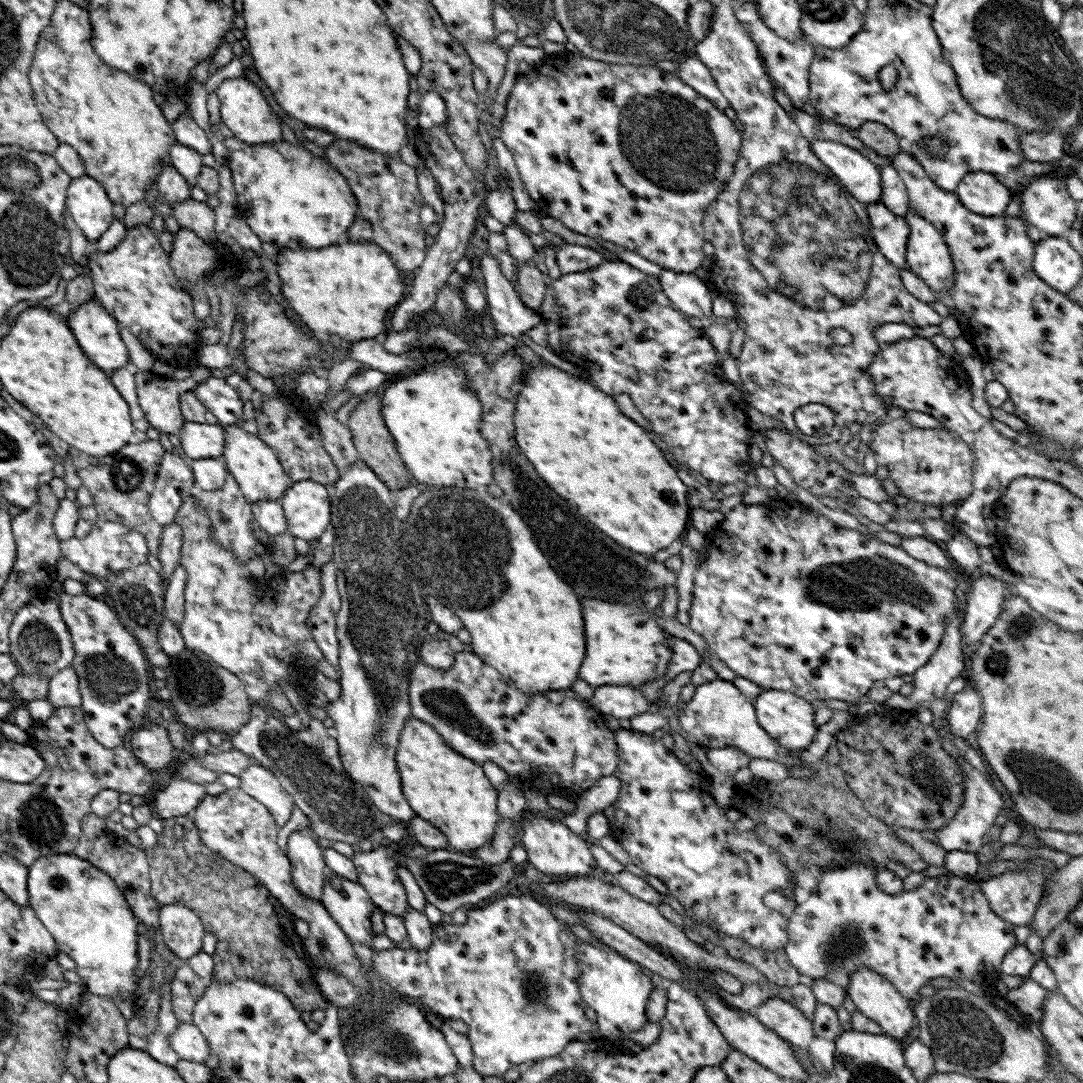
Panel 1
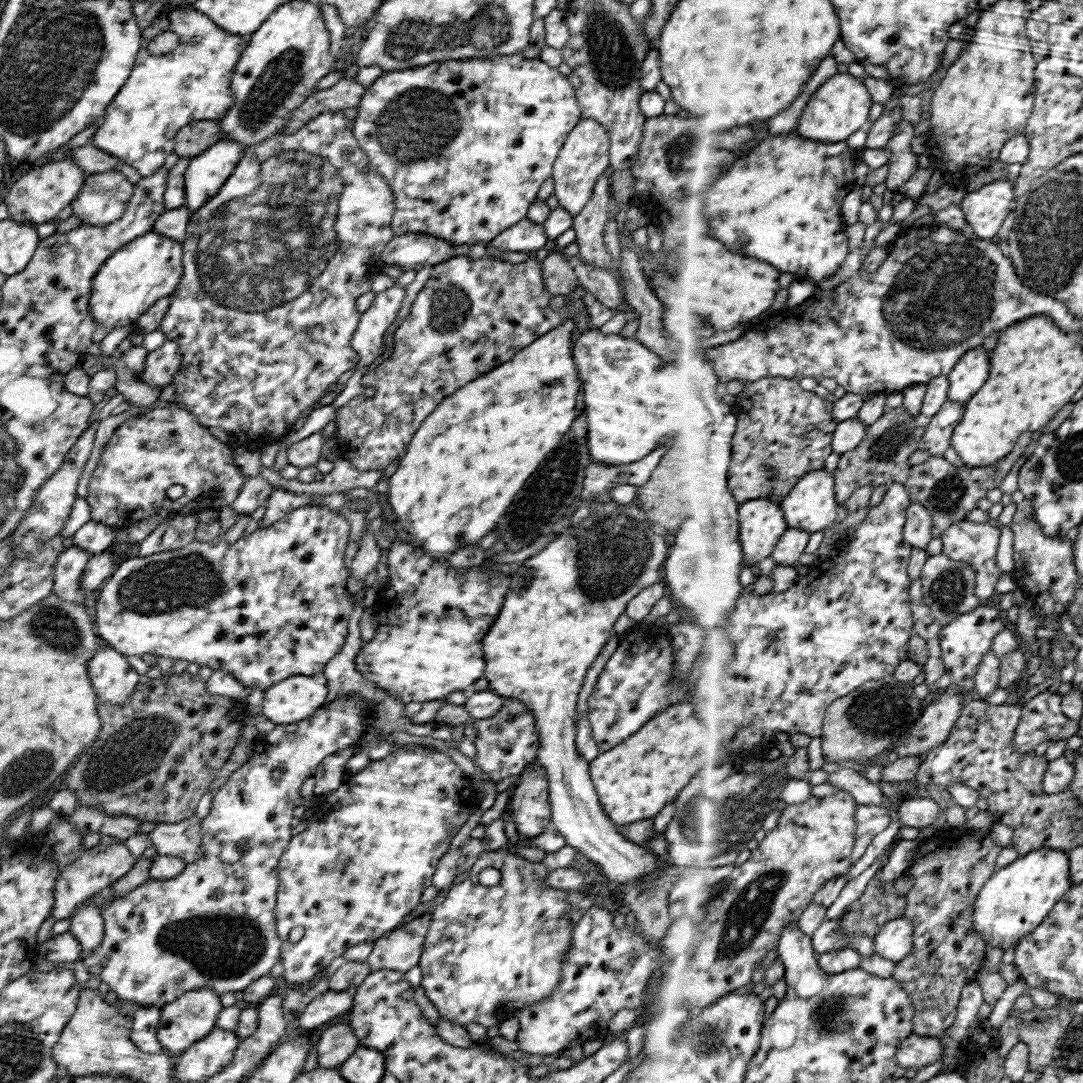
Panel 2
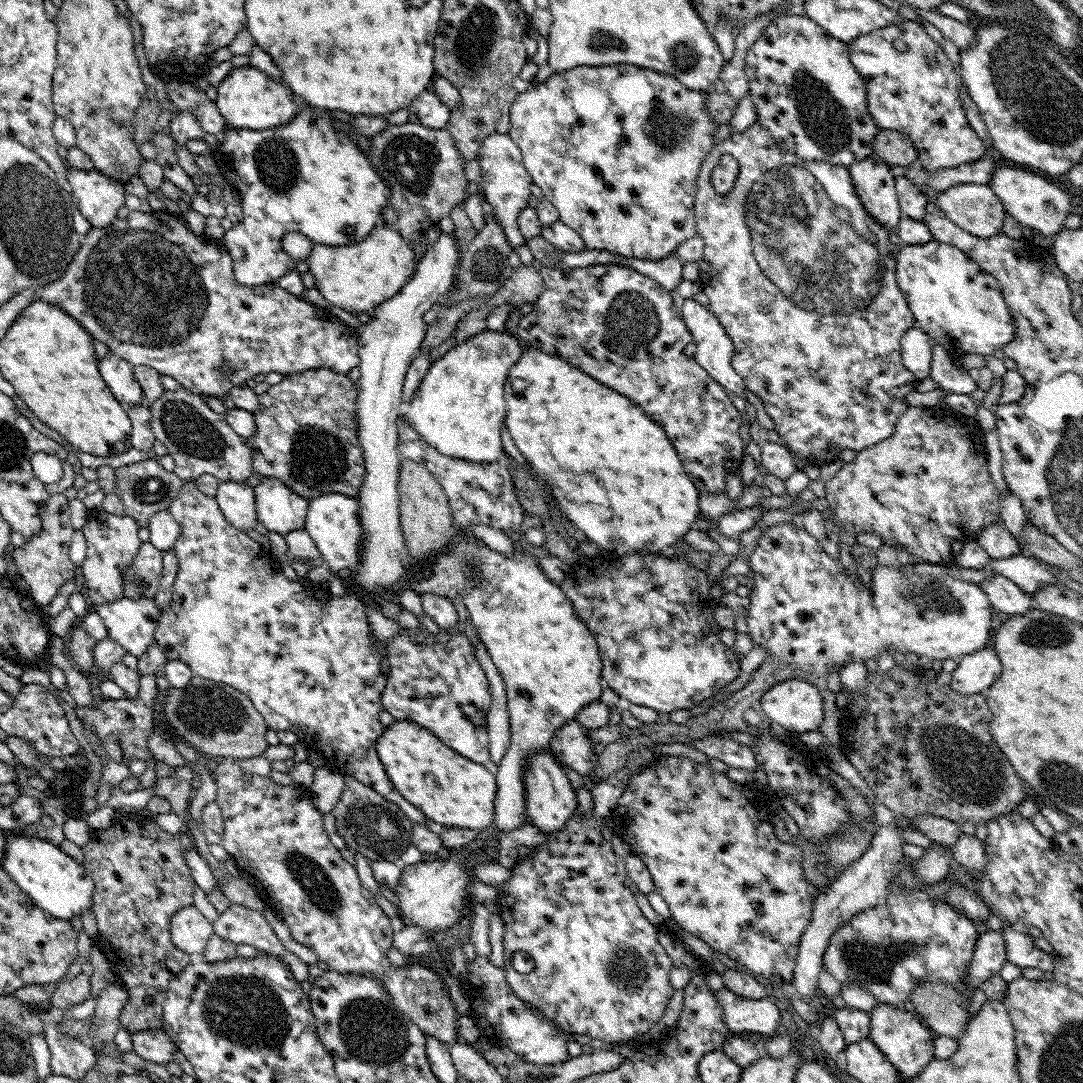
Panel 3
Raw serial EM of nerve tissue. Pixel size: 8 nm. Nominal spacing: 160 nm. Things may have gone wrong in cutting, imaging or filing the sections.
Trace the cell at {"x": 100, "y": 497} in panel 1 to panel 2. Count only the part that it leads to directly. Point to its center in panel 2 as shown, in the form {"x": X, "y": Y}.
{"x": 949, "y": 494}

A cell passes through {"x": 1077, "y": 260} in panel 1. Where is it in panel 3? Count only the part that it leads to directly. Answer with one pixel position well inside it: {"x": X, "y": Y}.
{"x": 1078, "y": 253}

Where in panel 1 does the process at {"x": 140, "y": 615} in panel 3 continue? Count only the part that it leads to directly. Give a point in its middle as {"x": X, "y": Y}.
{"x": 112, "y": 670}

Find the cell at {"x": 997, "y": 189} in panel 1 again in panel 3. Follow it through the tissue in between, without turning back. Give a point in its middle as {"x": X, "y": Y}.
{"x": 972, "y": 207}

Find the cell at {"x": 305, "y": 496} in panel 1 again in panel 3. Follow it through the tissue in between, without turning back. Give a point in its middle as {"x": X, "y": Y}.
{"x": 332, "y": 521}

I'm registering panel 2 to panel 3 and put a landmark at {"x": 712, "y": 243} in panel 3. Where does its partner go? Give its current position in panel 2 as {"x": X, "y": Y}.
{"x": 370, "y": 235}

